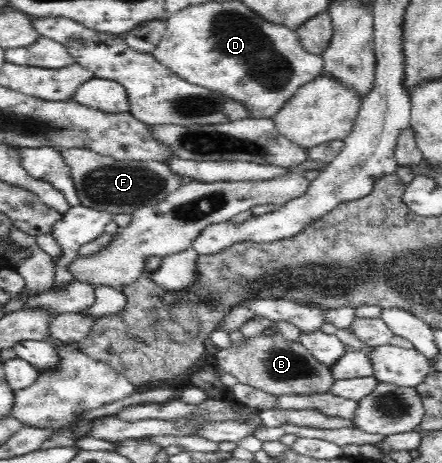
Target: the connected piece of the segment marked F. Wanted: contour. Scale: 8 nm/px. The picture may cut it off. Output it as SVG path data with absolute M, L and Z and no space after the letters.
M69 148L63 150L62 156L66 164L71 170L71 175L81 200L81 205L103 210L109 214L131 214L139 207L155 203L163 202L169 194L176 192L182 188L181 177L173 173L168 164L156 161L119 161L111 157L103 157L95 153L93 150Z

